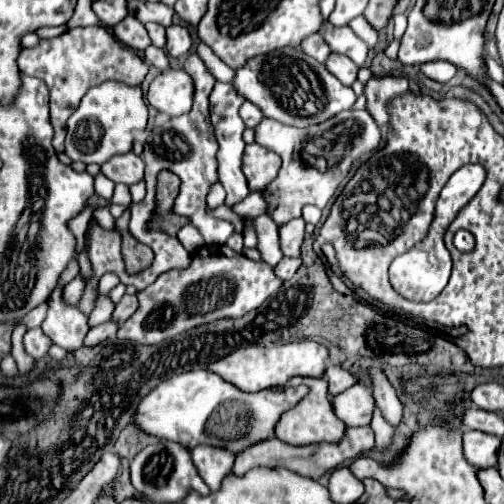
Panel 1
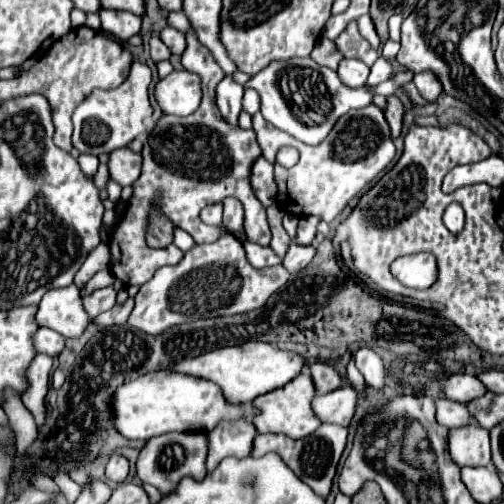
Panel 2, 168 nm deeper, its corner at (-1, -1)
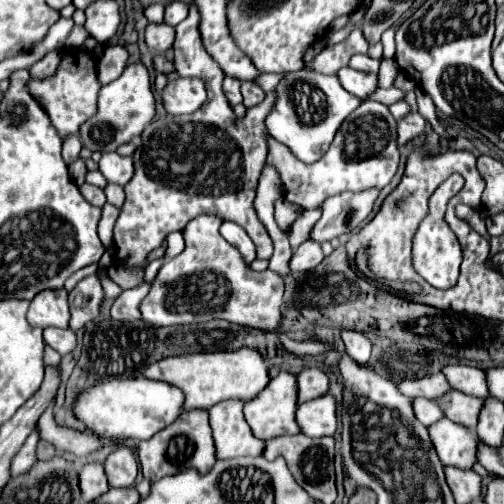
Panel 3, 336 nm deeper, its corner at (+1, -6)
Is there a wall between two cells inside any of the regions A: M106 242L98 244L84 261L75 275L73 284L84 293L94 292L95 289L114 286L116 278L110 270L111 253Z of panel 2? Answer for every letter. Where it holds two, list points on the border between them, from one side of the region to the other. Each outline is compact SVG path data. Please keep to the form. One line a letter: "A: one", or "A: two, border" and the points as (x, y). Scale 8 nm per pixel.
A: two, border (109, 270), (107, 268), (98, 270), (84, 284), (84, 291)

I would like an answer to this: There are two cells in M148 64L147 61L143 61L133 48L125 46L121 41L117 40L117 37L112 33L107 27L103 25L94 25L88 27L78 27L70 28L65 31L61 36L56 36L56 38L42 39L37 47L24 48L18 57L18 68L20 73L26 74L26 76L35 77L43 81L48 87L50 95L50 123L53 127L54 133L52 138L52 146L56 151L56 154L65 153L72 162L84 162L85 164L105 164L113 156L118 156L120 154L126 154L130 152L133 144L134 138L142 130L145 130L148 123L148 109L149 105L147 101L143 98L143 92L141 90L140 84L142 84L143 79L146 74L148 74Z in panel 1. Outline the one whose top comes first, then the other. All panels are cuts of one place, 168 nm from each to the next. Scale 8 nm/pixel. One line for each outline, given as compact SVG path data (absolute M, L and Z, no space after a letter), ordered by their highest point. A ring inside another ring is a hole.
M103 25L70 28L56 38L42 39L37 47L22 49L18 57L20 73L40 79L48 87L50 123L54 130L52 146L56 154L65 152L69 118L89 89L108 81L122 82L128 86L140 85L148 74L148 64Z
M108 81L93 86L69 118L64 153L72 162L102 165L113 156L130 152L134 138L145 130L148 123L149 105L143 97L140 85Z

